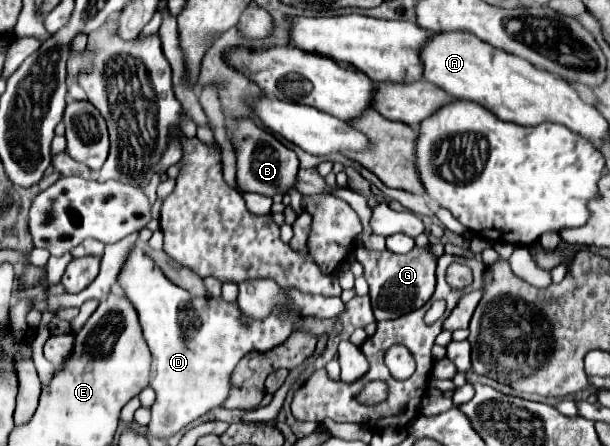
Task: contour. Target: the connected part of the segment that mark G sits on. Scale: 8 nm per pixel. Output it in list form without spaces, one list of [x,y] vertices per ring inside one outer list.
[[[365,246],[355,250],[355,258],[363,266],[363,274],[369,282],[371,306],[375,320],[393,320],[421,308],[435,292],[435,268],[437,260],[427,252],[427,248],[413,248],[409,254],[393,254],[389,250],[371,252]]]

